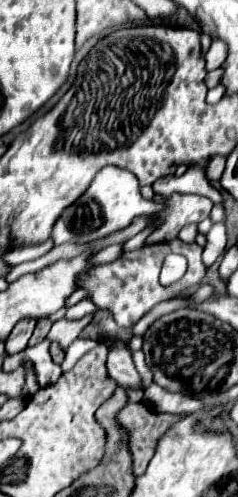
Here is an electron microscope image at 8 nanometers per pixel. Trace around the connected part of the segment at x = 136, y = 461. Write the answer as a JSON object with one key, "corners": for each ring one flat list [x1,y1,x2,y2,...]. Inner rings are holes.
{"corners":[[127,402,115,416,117,424,129,434,129,452,133,458,133,474,141,476,155,454,159,438,171,424,179,422,183,414,155,412,143,402]]}

